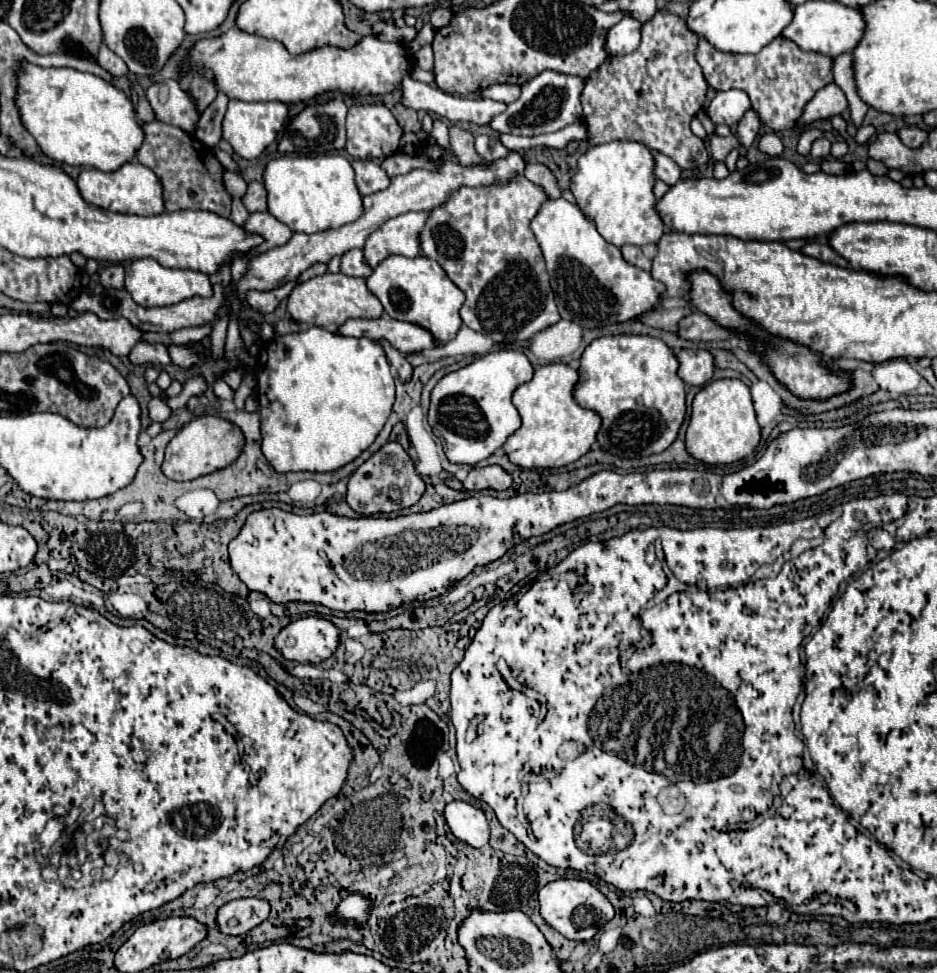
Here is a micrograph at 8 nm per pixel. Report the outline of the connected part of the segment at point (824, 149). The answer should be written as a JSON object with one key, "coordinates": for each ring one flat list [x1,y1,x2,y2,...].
{"coordinates":[[818,138,818,140,812,144,812,152,810,152,810,156,812,156,814,160,830,158,830,148,832,148,832,144,830,144,826,138]]}

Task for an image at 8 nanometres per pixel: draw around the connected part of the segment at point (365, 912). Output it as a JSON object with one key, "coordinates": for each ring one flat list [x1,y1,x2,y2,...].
{"coordinates":[[352,892,338,904,338,908,332,914,332,922,340,926,364,928,364,924,368,924,370,912,372,912,372,900,364,894]]}

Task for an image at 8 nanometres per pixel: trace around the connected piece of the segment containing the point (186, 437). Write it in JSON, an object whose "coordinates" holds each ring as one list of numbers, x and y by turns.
{"coordinates":[[200,416,186,424,166,446,162,472,172,480,194,480,230,466,244,446,244,436,238,426,216,416]]}

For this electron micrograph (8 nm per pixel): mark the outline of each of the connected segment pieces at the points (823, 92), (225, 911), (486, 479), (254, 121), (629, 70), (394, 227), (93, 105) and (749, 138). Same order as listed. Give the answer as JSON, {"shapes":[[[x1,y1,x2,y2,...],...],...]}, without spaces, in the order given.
{"shapes":[[[828,84,814,94,814,98,806,104,806,108,796,124,808,126,820,118,826,118,826,116,832,118,836,114,842,114,846,108,848,108,848,100,846,100,844,92,836,84]],[[238,898,224,904,218,910,216,922,224,934,246,934,262,924,270,914,268,900,262,898]],[[484,466,484,468,472,468,462,482,464,490,508,490,512,484,512,478,506,470,500,466]],[[230,100,228,112,224,116,222,128,224,128,224,140,228,140,234,148,234,152,246,160,258,158,278,136,278,132,284,128,288,120,288,106,284,102,242,102,242,100]],[[656,12,656,16,642,26,642,42,632,54,608,56,606,62,586,78,586,86,582,92,582,118,588,124,590,146,612,140,640,140,652,150,672,158,682,170,706,166,708,150,704,146,704,140,694,136,690,130,690,120,694,118,696,110,704,104,708,90,702,68,694,58,696,42,698,36,688,28,688,24,684,24,684,18,676,14]],[[406,212,386,224,382,224,364,244,366,262,376,268,380,260,388,256,422,256,420,252,420,232,428,220,430,212]],[[22,64,16,106,20,108,22,124,36,138,42,152,70,166,114,172,136,158,136,148,144,140,132,100,112,82,90,72]],[[748,110,748,112,744,114,744,118,740,120,740,124,738,124,738,130,736,130,736,136,738,136,740,146,750,148,752,142,756,140,758,128,760,128,760,120,758,120,756,112,754,112,754,110]]]}

